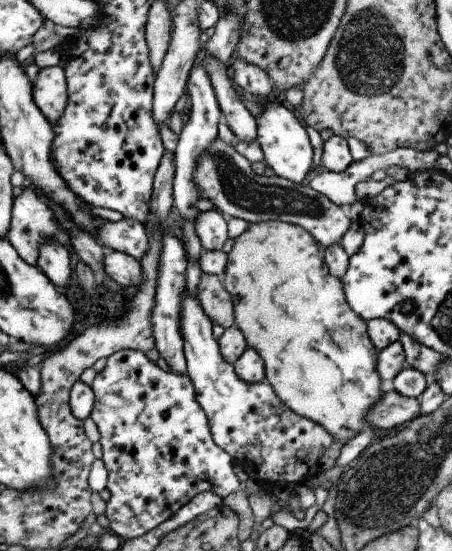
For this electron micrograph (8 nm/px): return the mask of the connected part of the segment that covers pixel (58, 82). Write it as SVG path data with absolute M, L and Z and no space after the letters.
M56 64L39 69L33 82L33 98L51 124L62 117L67 95L67 79L62 66Z

